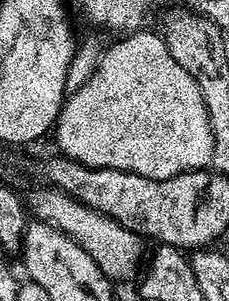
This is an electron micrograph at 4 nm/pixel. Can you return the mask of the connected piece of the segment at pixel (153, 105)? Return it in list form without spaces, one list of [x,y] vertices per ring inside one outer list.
[[[140,28],[120,38],[123,38],[120,42],[112,46],[110,43],[104,49],[96,70],[85,84],[66,95],[63,110],[53,127],[58,153],[82,166],[113,168],[153,180],[165,180],[190,170],[210,167],[213,128],[209,128],[209,112],[205,112],[205,100],[201,100],[197,80],[173,60],[158,33],[150,34],[147,28]]]

